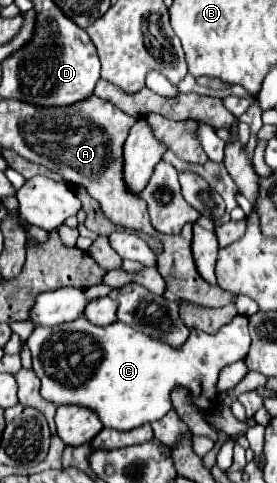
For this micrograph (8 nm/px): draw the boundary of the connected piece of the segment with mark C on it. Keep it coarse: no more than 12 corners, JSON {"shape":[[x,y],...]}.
{"shape":[[243,315],[177,349],[121,321],[35,327],[47,401],[129,431],[219,403]]}

